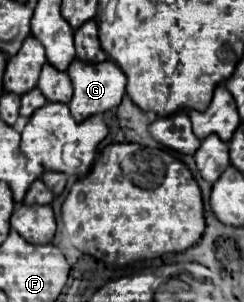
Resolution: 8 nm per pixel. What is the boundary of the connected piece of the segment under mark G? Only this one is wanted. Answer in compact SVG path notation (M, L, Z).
M73 60L71 66L67 68L67 74L73 80L73 90L75 90L73 98L69 102L69 110L71 110L71 116L79 122L83 122L85 118L89 118L93 114L101 114L101 112L107 112L107 110L119 106L125 96L127 78L125 78L123 70L111 60L105 60L101 64Z

